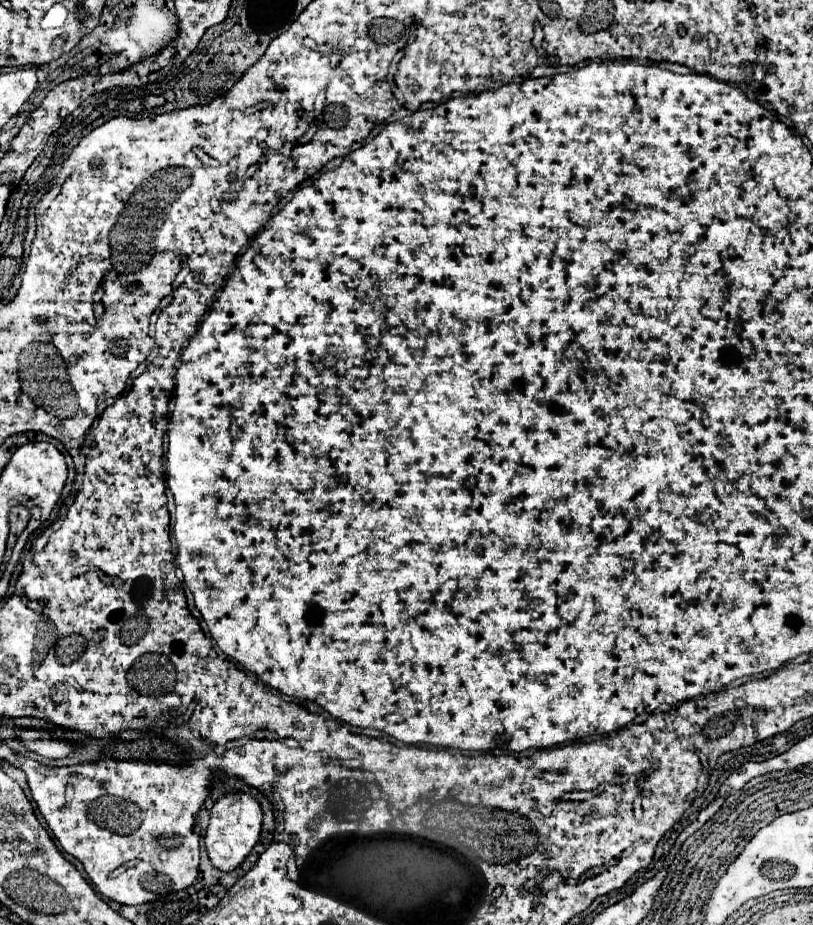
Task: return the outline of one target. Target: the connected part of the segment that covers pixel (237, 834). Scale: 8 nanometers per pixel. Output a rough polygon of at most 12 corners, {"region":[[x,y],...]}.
{"region":[[223,796],[205,848],[221,872],[239,868],[259,840],[253,796]]}

